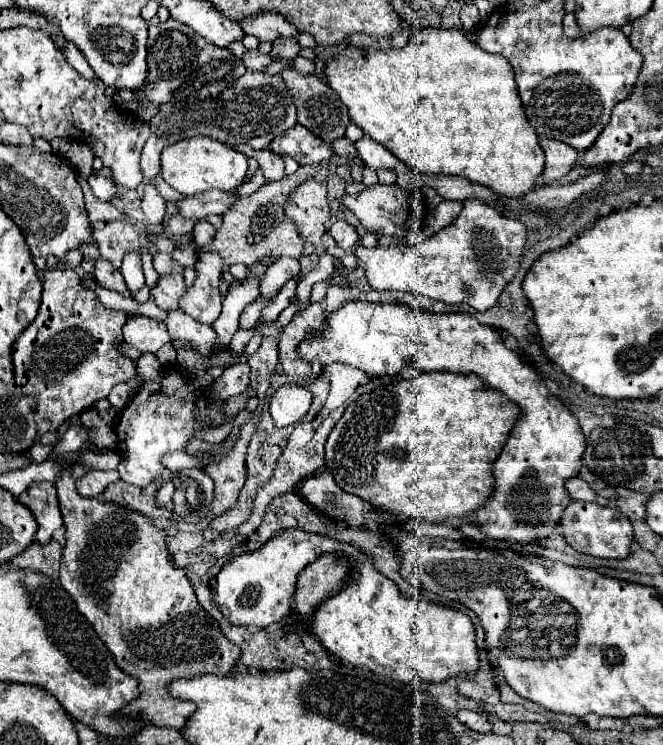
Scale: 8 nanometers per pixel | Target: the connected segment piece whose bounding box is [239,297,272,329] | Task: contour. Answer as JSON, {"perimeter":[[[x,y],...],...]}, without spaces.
{"perimeter":[[[258,297],[254,302],[246,306],[239,319],[239,329],[252,329],[258,319],[262,317],[262,311],[264,307],[268,307],[272,303],[272,299],[264,299],[264,297]]]}

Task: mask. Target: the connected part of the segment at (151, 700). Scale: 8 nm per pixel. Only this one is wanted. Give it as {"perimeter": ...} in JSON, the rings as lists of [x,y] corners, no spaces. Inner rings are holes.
{"perimeter":[[[64,471],[54,485],[58,489],[60,511],[66,525],[60,583],[74,599],[78,611],[90,621],[96,635],[114,655],[116,665],[130,677],[138,679],[140,697],[134,699],[128,707],[120,709],[116,713],[116,719],[140,719],[154,727],[182,729],[188,715],[194,711],[194,705],[176,701],[172,695],[168,695],[166,685],[182,677],[194,677],[204,673],[228,675],[234,669],[234,663],[240,659],[240,649],[224,637],[218,623],[196,601],[194,589],[190,587],[184,571],[174,567],[166,551],[166,533],[162,529],[150,525],[150,519],[138,515],[136,511],[78,495],[70,471]]]}

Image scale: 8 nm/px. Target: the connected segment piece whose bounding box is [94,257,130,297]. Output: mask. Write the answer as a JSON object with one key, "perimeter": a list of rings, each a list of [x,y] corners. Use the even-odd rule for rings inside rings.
{"perimeter":[[[96,259],[96,267],[94,267],[94,279],[98,281],[98,285],[102,285],[102,287],[106,287],[106,289],[114,289],[114,291],[118,291],[118,293],[122,293],[122,295],[130,295],[130,291],[126,289],[126,285],[124,285],[124,279],[122,279],[122,275],[120,275],[120,271],[118,269],[114,269],[106,259]]]}

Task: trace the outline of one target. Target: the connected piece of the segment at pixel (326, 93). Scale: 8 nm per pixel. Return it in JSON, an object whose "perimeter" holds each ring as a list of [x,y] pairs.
{"perimeter":[[[286,67],[284,71],[280,71],[280,77],[284,79],[284,83],[286,83],[286,87],[292,95],[292,101],[294,101],[296,111],[298,111],[298,123],[300,125],[310,129],[314,135],[318,135],[326,143],[332,143],[334,139],[344,135],[346,125],[350,121],[350,115],[348,115],[346,105],[340,101],[340,97],[336,95],[334,89],[330,89],[316,75],[300,75],[294,67]]]}

